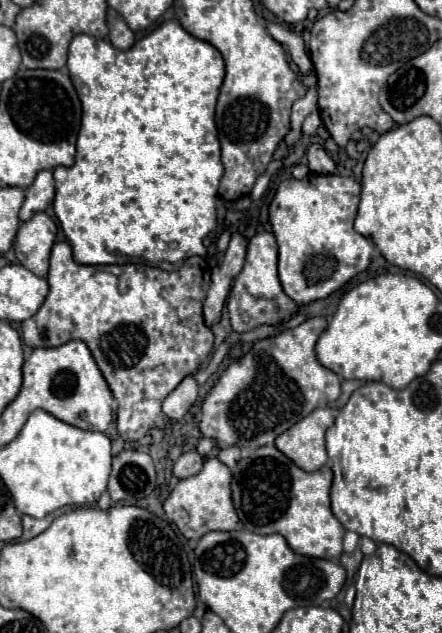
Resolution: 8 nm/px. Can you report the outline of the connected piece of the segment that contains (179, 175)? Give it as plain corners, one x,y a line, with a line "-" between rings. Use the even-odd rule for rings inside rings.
164,22
156,30
152,30
148,36
138,40
130,50
116,50
108,40
94,38
88,34
76,34
68,50
68,72
82,102
82,124
80,124
80,132
77,136
74,166
70,168
58,166
54,170
54,180
56,180
54,212
60,220
61,230
64,230
66,238
70,240
74,248
74,260
86,266
124,264
124,262
144,260
144,256
148,254
152,260
158,258
158,268
162,270
178,270
182,262
190,256
200,256
207,260
209,254
202,240
210,230
214,230
217,226
218,184
224,172
224,166
220,162
218,130
214,122
214,108
216,108
220,86
224,82
224,60
220,52
212,44
202,42
194,38
192,34
188,34
178,22
-
160,248
164,248
164,256
156,254
156,250

